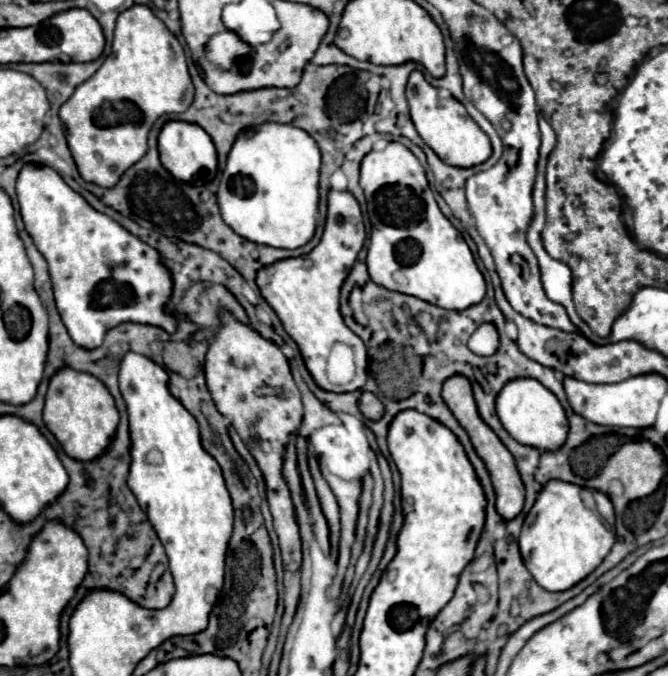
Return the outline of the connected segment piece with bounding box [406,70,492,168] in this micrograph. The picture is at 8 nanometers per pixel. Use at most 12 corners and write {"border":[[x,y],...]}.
{"border":[[420,70],[406,98],[418,134],[448,166],[492,154],[462,102],[442,100]]}

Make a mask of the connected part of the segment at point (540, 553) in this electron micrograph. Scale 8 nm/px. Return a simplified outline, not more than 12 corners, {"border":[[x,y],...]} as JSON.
{"border":[[550,480],[520,554],[548,592],[584,580],[616,540],[606,494]]}

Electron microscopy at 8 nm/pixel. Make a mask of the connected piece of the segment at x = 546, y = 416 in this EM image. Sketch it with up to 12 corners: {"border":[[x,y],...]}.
{"border":[[534,378],[496,396],[496,414],[520,444],[556,450],[568,436],[558,398]]}

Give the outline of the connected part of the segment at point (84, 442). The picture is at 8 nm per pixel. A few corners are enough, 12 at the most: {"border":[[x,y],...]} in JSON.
{"border":[[96,376],[50,378],[44,422],[70,458],[88,460],[118,426]]}

